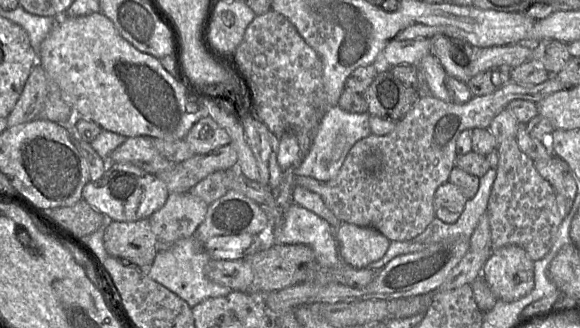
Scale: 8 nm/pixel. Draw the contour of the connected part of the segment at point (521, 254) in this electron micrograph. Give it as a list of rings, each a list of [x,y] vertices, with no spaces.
[[[517,245],[493,250],[482,275],[494,296],[504,302],[516,301],[534,287],[534,261]]]

